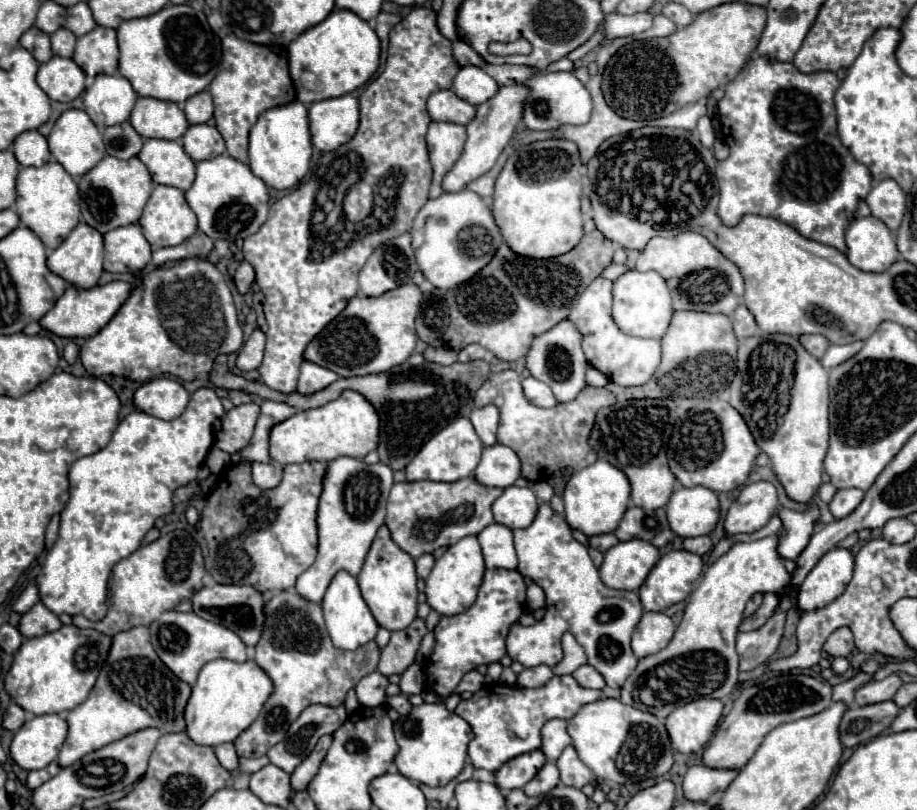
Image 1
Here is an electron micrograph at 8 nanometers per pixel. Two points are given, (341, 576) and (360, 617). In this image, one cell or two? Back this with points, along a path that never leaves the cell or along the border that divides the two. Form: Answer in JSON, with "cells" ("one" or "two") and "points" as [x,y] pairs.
{"cells":"one","points":[[352,597]]}

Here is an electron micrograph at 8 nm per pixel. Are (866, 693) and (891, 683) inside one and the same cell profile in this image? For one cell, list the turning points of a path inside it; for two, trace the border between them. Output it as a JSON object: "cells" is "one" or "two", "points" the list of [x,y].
{"cells":"one","points":[[879,691]]}

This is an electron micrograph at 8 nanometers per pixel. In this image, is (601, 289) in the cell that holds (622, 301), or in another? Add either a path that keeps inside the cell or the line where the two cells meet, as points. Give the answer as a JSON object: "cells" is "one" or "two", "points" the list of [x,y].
{"cells":"two","points":[[612,281],[612,317],[619,330],[629,336],[660,341]]}

